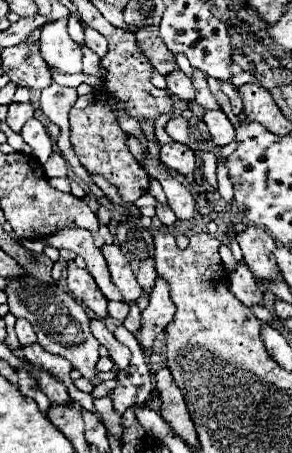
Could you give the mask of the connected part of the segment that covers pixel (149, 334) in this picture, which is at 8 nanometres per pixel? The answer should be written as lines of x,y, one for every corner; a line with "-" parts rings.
158,276
150,294
150,304
142,312
142,328
138,334
138,342
144,350
148,350
154,338
172,322
174,312
176,310
170,298
170,284

